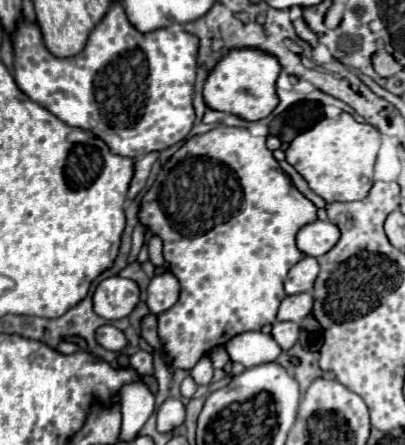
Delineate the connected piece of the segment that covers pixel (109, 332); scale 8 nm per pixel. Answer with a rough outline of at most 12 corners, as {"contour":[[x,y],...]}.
{"contour":[[112,324],[96,330],[96,342],[112,352],[126,348],[122,330]]}

